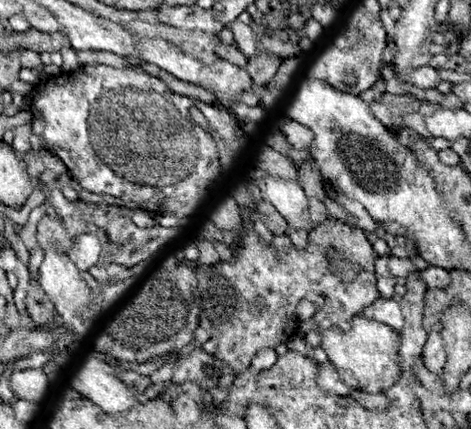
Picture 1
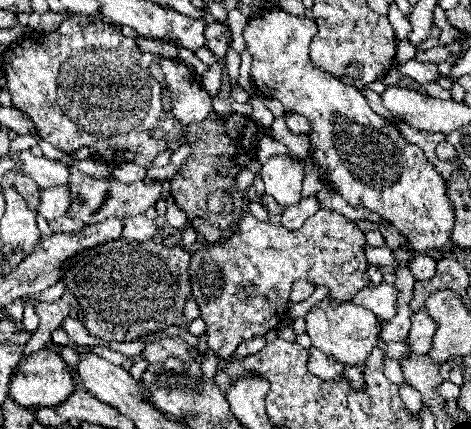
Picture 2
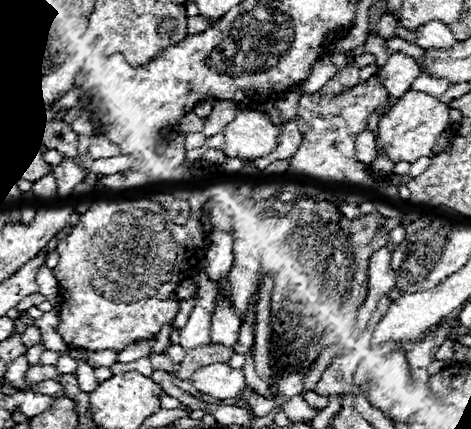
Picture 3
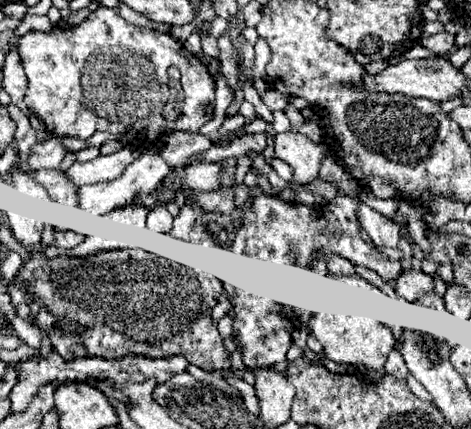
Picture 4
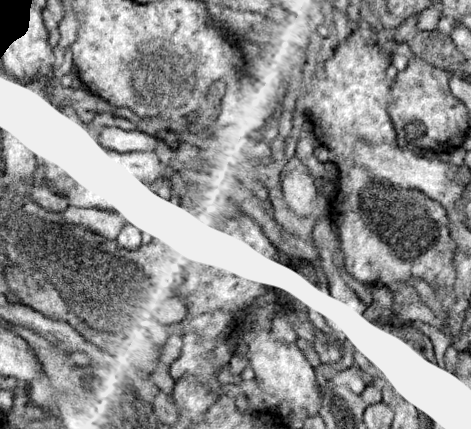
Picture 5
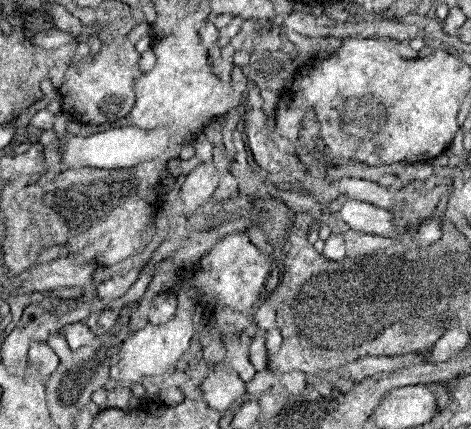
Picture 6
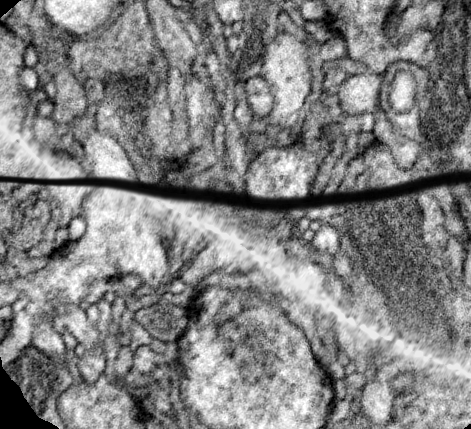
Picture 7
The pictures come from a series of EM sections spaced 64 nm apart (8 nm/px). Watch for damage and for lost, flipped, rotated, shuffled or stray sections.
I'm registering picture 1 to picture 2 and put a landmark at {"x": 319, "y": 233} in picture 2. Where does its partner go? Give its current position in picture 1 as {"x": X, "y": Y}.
{"x": 325, "y": 244}

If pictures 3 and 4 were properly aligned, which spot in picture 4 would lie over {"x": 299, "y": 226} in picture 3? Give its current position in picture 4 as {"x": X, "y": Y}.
{"x": 186, "y": 273}

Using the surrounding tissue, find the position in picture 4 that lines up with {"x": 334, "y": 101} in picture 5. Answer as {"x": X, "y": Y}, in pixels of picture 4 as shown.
{"x": 281, "y": 55}

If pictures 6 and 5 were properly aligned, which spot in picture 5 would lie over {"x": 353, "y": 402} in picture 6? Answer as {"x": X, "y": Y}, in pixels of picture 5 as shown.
{"x": 67, "y": 370}

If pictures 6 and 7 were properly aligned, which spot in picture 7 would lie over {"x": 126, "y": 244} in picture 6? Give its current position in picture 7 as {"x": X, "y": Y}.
{"x": 191, "y": 112}

